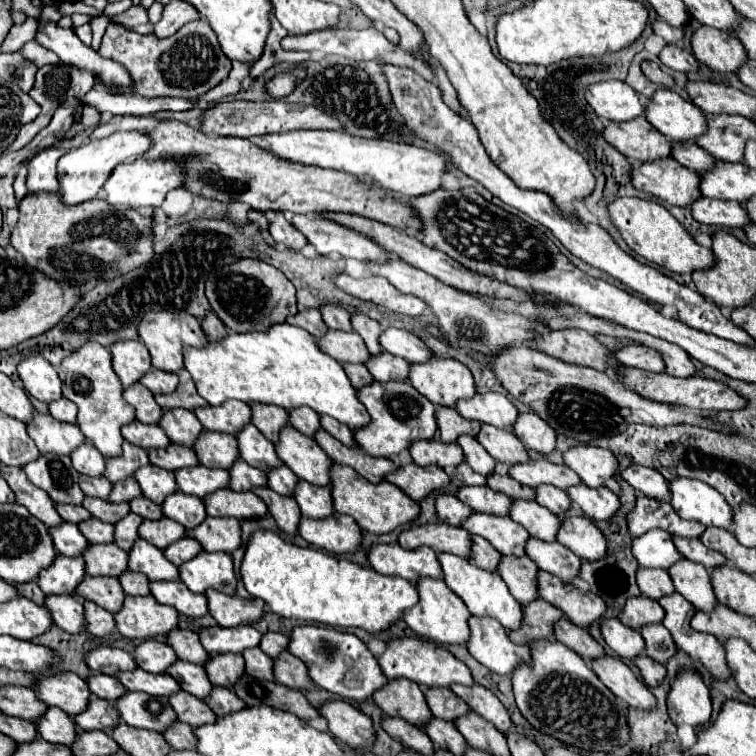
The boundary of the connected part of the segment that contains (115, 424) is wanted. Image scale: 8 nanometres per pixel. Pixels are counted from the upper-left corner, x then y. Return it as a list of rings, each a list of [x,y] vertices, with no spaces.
[[[87,342],[85,346],[81,346],[81,350],[73,352],[61,362],[59,376],[63,380],[63,396],[67,396],[79,408],[77,424],[85,438],[91,440],[103,456],[107,458],[119,456],[121,446],[125,442],[121,426],[123,424],[127,426],[135,420],[135,408],[123,400],[123,384],[119,382],[111,366],[109,350],[97,342]]]

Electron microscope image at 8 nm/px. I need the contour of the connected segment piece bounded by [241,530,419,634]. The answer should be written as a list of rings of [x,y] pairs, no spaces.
[[[269,530],[255,532],[247,542],[241,578],[249,594],[265,600],[265,604],[283,618],[319,622],[335,628],[363,628],[371,634],[389,630],[405,610],[419,602],[415,584],[403,578],[381,576],[341,556],[287,544]]]

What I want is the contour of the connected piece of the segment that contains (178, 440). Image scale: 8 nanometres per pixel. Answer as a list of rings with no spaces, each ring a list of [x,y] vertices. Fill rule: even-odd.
[[[177,408],[177,410],[167,410],[159,422],[159,426],[165,430],[165,434],[171,438],[173,444],[193,448],[195,438],[203,432],[203,426],[195,418],[193,412]]]

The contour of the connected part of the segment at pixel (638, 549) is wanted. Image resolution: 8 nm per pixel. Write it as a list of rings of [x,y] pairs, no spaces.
[[[649,530],[647,534],[633,538],[633,554],[643,568],[669,570],[673,562],[683,560],[683,554],[675,548],[671,534],[665,530]]]

